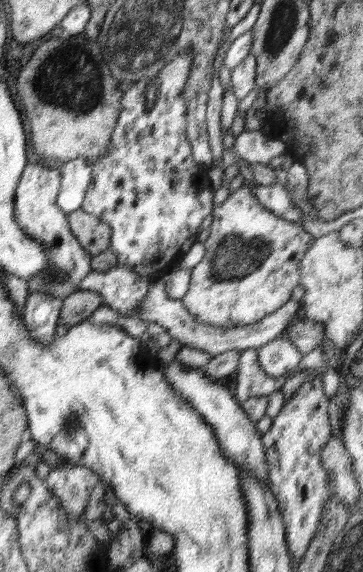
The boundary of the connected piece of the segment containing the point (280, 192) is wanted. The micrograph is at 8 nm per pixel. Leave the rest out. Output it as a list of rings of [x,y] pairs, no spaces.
[[[243,181],[240,186],[247,186],[255,197],[262,203],[265,209],[269,209],[281,218],[293,223],[301,222],[301,209],[297,207],[285,187],[279,183],[273,185],[261,185],[252,187],[248,181]]]

